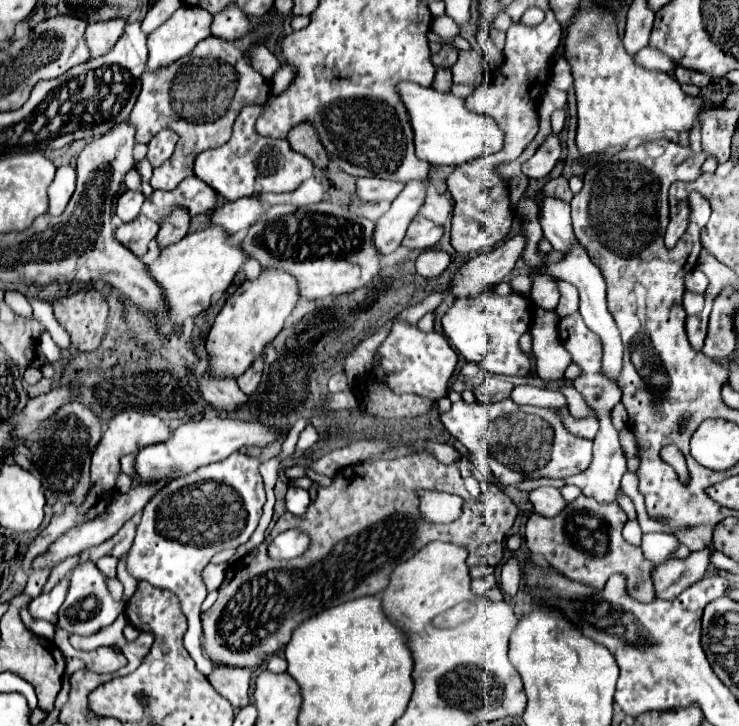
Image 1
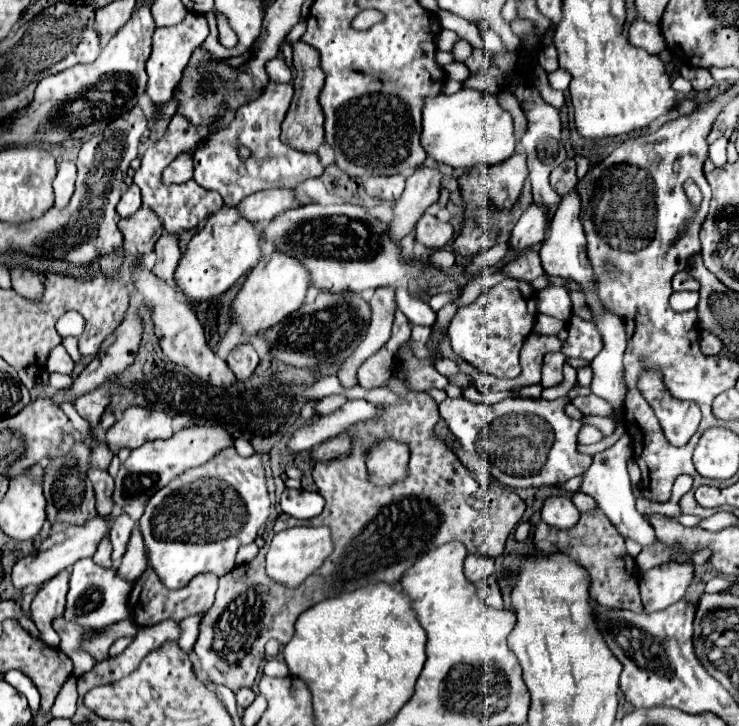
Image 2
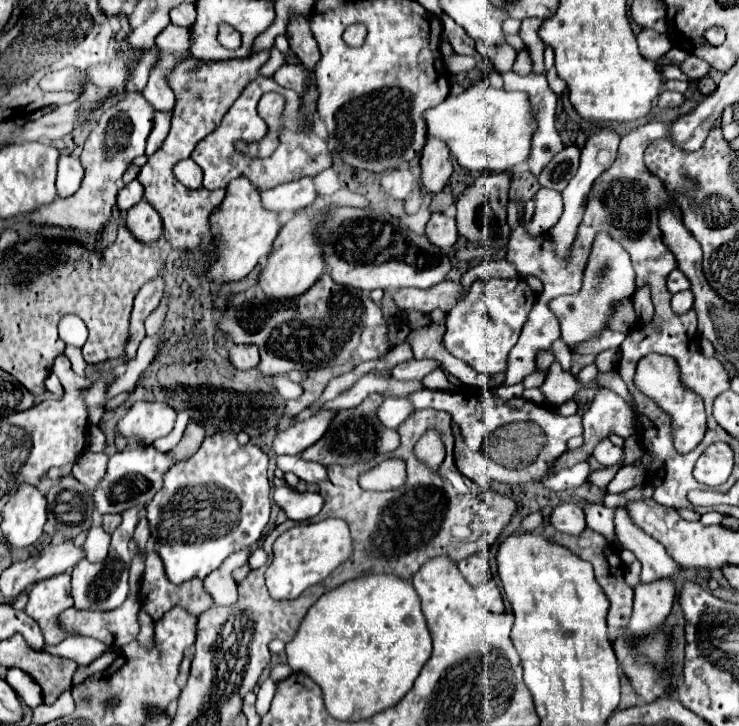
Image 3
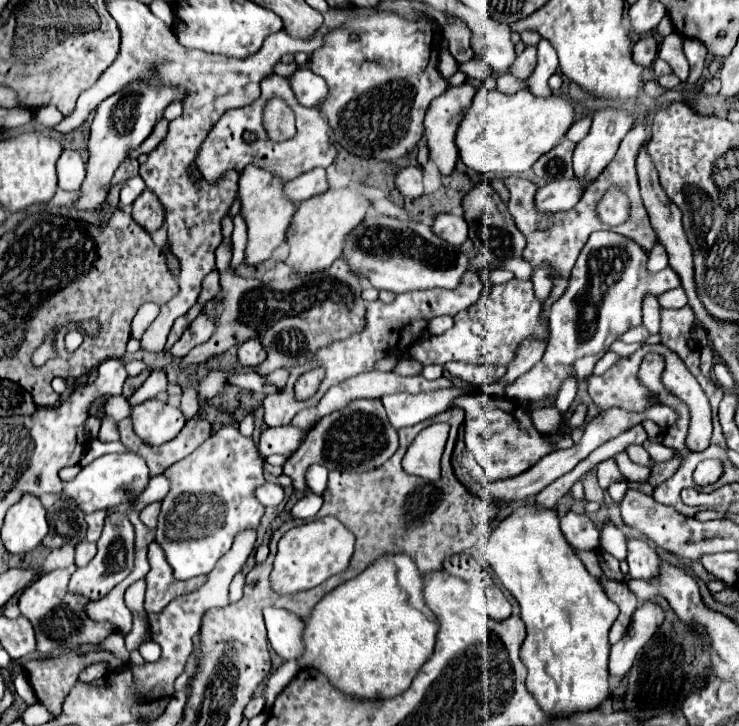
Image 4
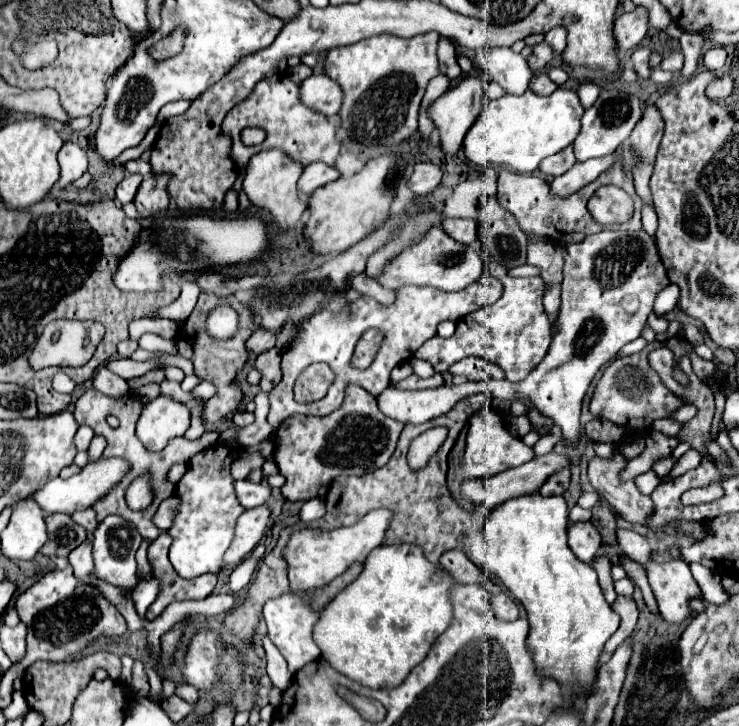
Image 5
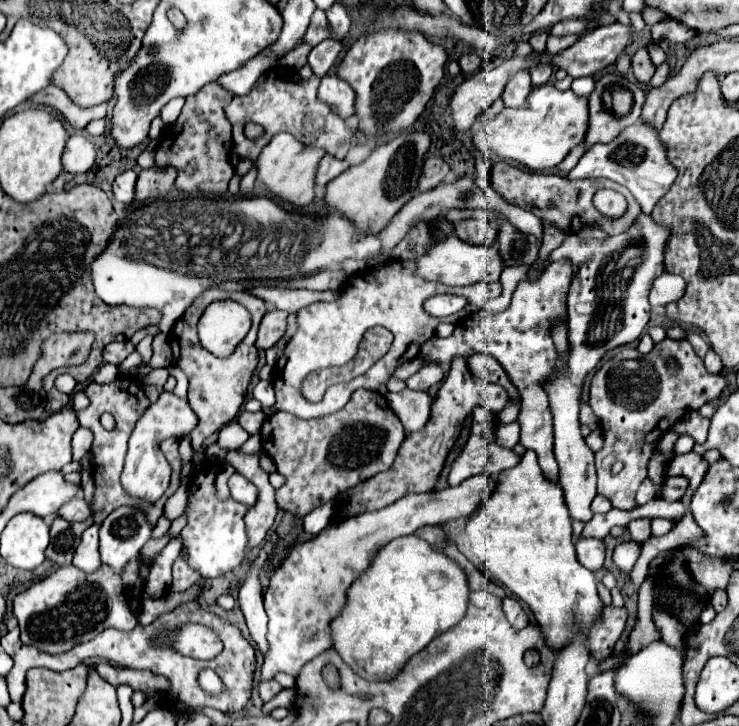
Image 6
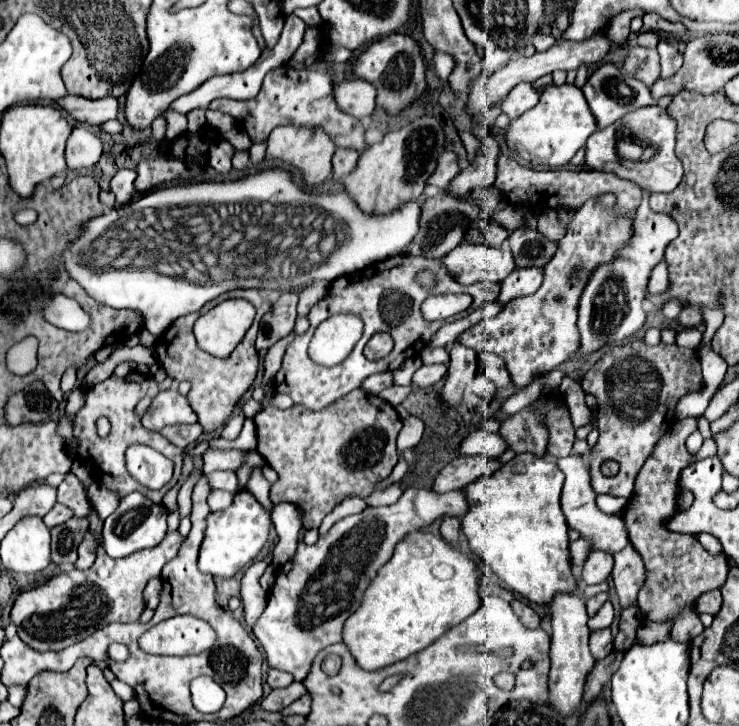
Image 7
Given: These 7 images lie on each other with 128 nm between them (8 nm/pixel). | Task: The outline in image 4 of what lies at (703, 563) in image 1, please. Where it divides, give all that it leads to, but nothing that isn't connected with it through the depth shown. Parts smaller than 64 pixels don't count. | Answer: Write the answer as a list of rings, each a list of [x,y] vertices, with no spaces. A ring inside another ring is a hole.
[[[652,600],[640,602],[626,634],[610,650],[610,674],[612,676],[622,678],[630,670],[636,654],[654,636],[654,632],[660,628],[662,622],[664,622],[664,610],[658,602],[652,602]]]

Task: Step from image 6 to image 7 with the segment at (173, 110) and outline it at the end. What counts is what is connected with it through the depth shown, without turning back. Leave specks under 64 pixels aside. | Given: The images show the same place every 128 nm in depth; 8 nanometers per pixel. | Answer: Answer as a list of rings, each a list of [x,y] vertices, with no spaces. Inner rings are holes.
[[[168,110],[166,114],[166,138],[168,140],[176,140],[178,136],[182,136],[186,132],[186,116]]]

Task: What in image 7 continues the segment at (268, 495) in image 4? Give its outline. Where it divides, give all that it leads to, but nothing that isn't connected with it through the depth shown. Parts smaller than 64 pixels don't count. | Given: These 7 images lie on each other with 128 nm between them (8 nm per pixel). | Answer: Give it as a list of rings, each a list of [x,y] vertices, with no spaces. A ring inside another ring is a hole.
[[[212,472],[208,474],[210,488],[222,488],[228,492],[240,492],[240,484],[236,480],[236,472]]]

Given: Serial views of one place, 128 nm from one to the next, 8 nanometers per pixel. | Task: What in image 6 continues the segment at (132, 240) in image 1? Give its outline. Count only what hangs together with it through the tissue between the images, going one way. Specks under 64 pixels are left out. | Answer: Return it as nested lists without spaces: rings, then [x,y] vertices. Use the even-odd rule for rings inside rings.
[[[148,168],[142,170],[136,184],[136,200],[138,202],[152,202],[166,198],[168,190],[174,186],[176,168]]]

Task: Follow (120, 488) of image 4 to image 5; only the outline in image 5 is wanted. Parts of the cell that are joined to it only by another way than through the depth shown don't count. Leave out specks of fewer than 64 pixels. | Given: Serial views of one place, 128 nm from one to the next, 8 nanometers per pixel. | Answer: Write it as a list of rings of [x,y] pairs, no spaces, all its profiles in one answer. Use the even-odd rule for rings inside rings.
[[[98,458],[96,462],[88,462],[76,476],[72,476],[68,480],[62,480],[62,478],[50,480],[32,498],[40,504],[40,508],[46,514],[52,514],[52,512],[66,512],[66,514],[78,512],[78,510],[94,506],[94,502],[104,498],[128,472],[130,472],[130,464],[124,458]]]

